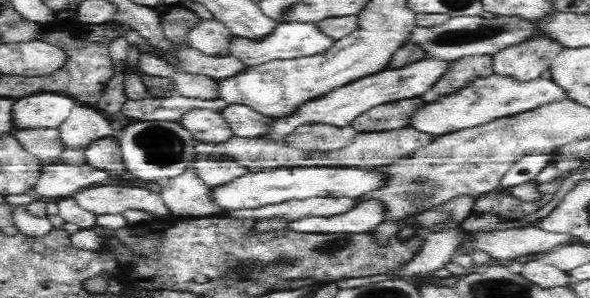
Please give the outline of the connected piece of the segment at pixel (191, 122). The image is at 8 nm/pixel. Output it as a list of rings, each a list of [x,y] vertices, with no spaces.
[[[197,109],[182,116],[179,122],[197,137],[197,141],[219,144],[235,136],[227,119],[220,112]]]

